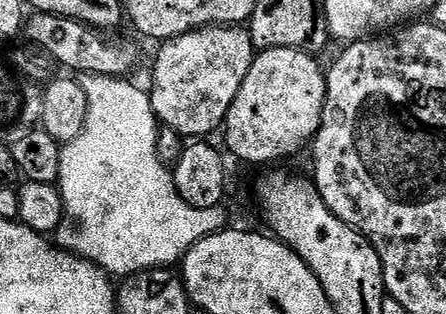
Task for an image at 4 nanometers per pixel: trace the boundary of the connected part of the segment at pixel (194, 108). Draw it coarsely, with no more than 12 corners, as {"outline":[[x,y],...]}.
{"outline":[[241,30],[165,40],[150,107],[163,128],[206,137],[256,48]]}

